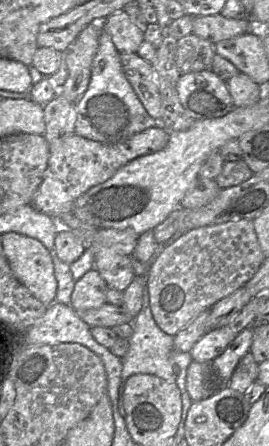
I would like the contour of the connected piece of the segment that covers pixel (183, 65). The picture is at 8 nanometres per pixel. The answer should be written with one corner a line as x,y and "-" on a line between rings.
193,33
177,40
175,60
181,74
211,70
215,55
215,43

